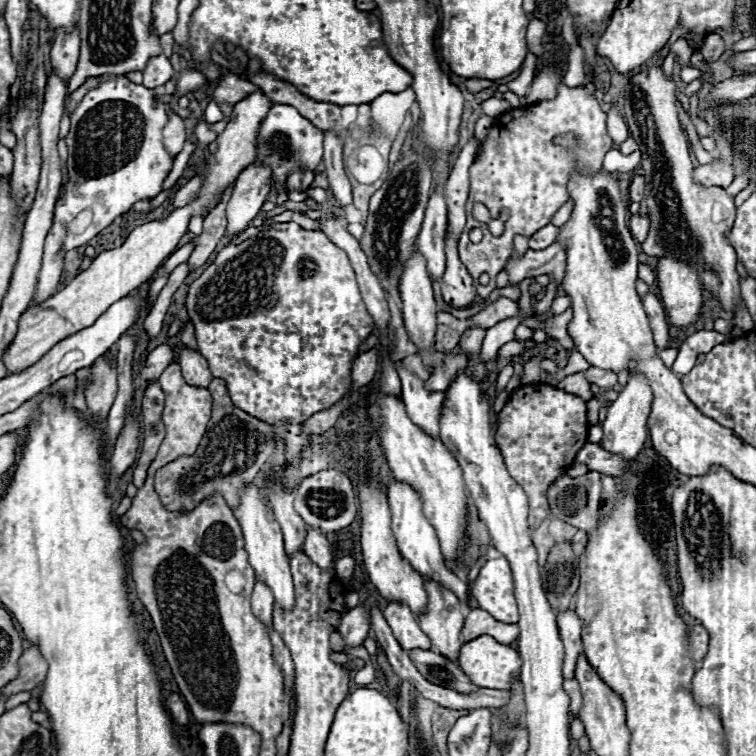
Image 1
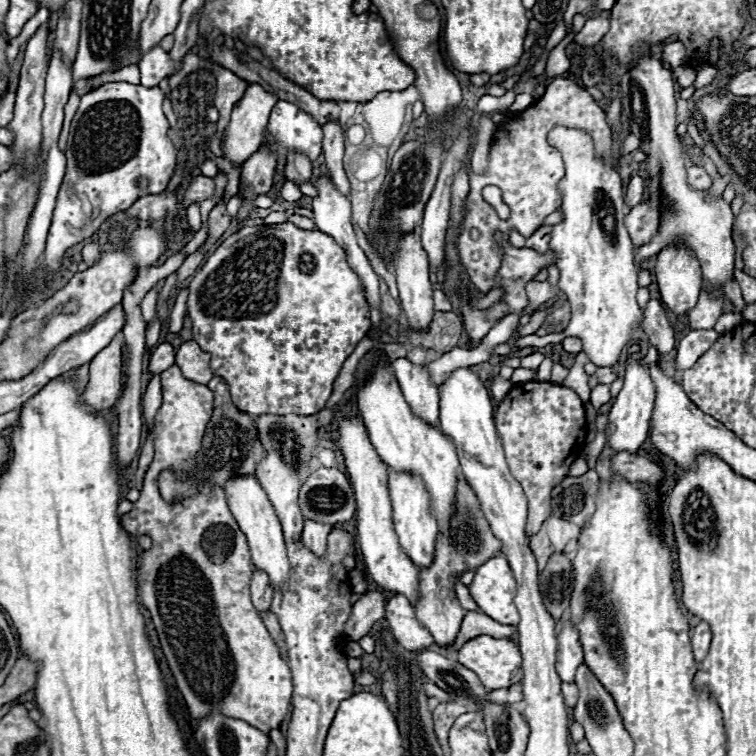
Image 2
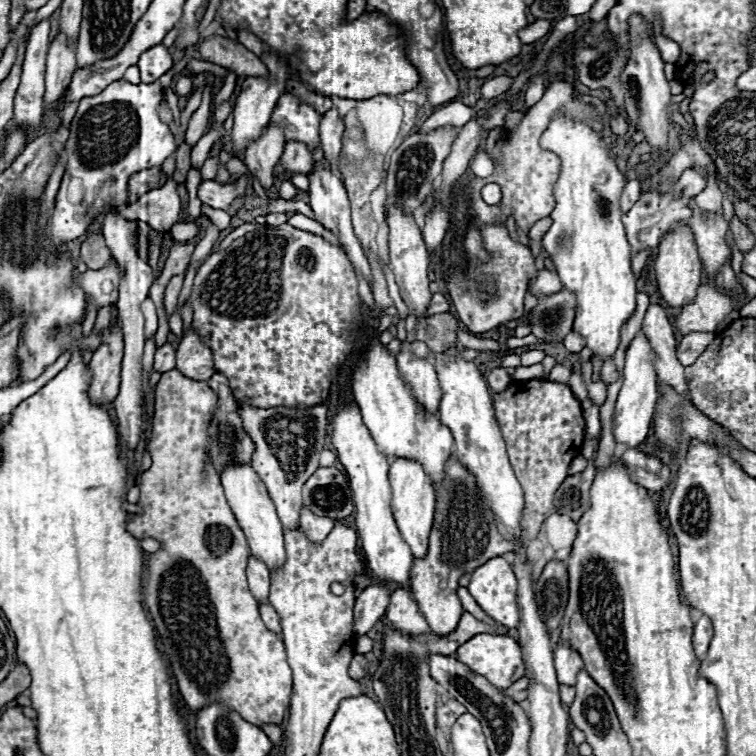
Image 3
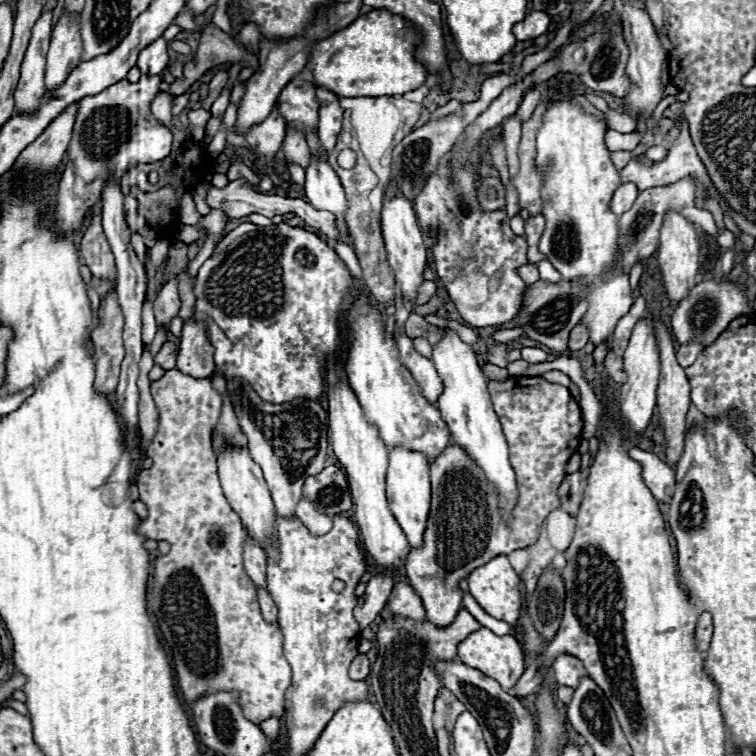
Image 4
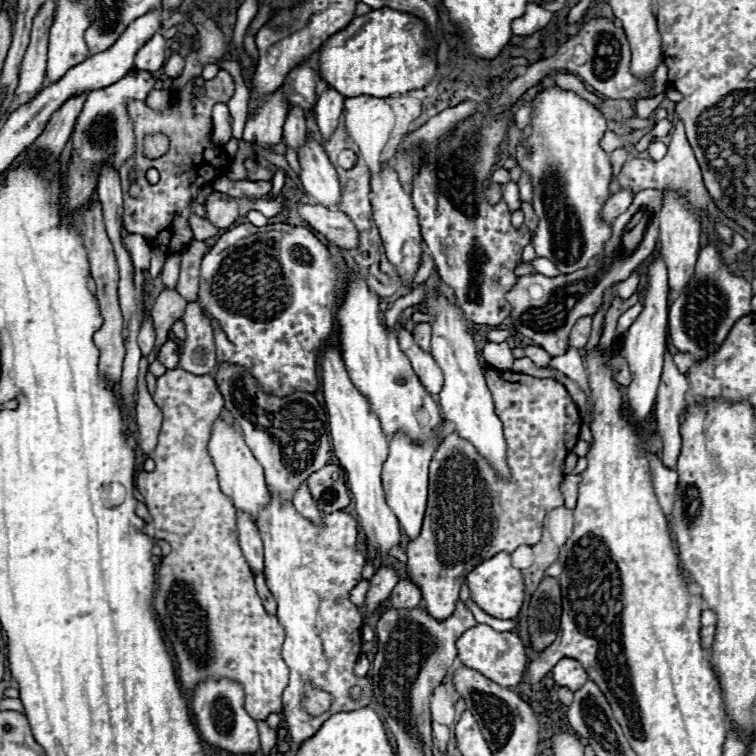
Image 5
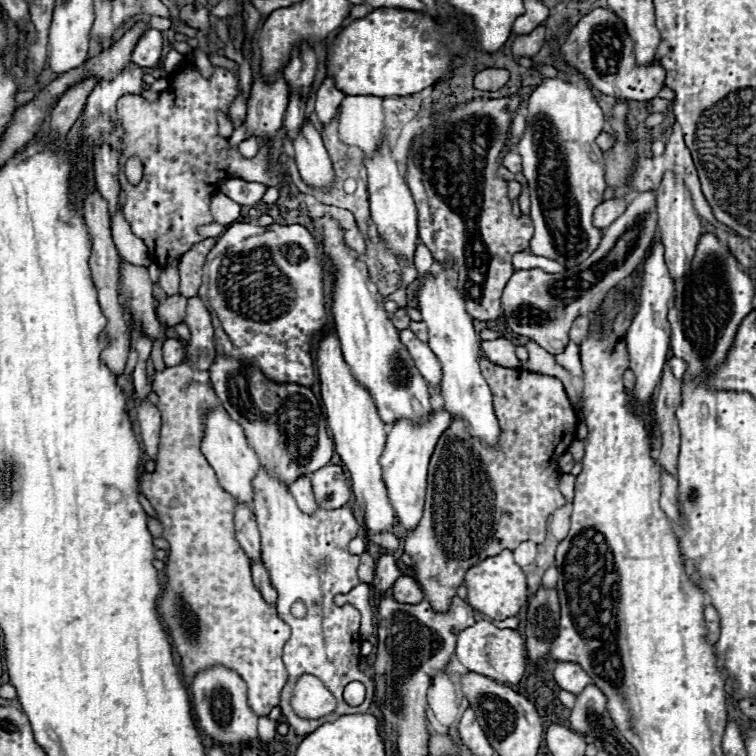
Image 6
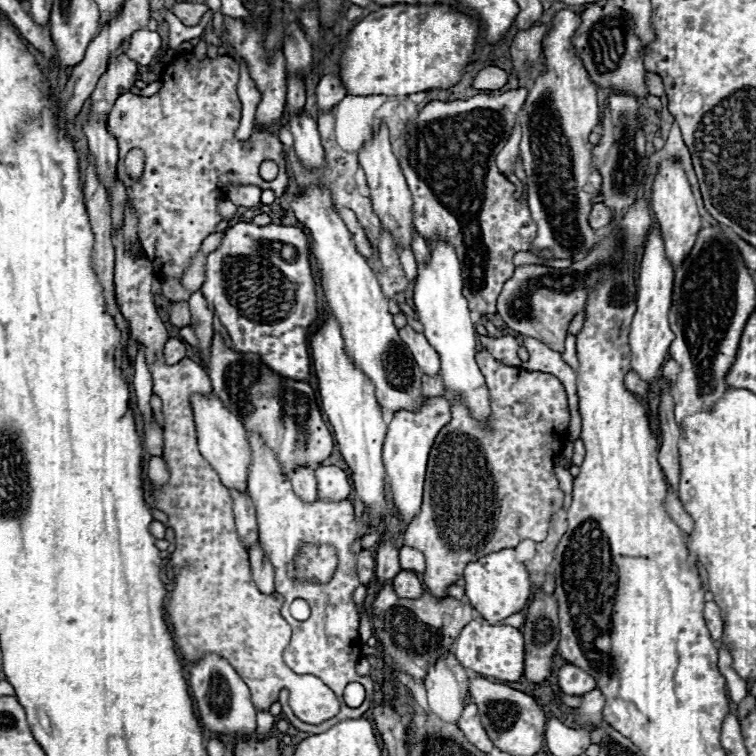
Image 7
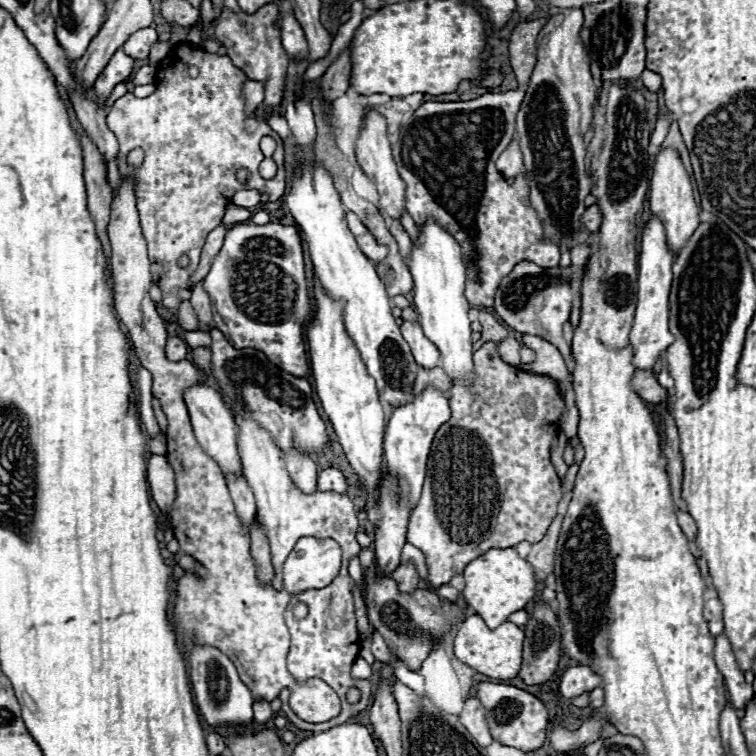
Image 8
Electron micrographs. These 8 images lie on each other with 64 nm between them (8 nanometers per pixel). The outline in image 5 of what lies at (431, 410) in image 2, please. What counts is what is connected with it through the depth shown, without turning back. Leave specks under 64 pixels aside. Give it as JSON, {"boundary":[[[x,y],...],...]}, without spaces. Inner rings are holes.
{"boundary":[[[400,330],[398,332],[398,340],[400,340],[400,348],[406,352],[406,356],[412,362],[414,372],[418,374],[420,382],[426,386],[426,390],[430,394],[438,394],[442,388],[442,370],[438,368],[436,360],[432,358],[430,352],[424,352],[412,338],[412,334],[408,330]]]}

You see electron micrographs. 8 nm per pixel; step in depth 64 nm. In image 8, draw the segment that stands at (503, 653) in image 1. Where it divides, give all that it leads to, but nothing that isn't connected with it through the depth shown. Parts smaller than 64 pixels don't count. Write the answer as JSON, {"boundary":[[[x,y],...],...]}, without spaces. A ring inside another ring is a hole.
{"boundary":[[[474,614],[474,616],[468,616],[458,630],[454,638],[454,654],[460,662],[468,664],[470,668],[474,668],[484,676],[498,678],[498,680],[512,680],[518,676],[518,670],[520,670],[522,642],[524,642],[524,632],[516,624],[504,622],[496,630],[490,630],[484,624],[484,620]]]}

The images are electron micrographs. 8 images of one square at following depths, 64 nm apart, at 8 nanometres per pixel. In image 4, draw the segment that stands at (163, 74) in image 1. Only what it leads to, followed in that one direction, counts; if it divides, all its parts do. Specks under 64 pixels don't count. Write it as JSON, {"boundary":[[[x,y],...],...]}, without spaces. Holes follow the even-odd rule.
{"boundary":[[[158,38],[158,40],[154,40],[152,44],[148,44],[148,46],[138,54],[138,64],[136,64],[136,66],[140,68],[140,72],[142,72],[142,74],[152,74],[152,76],[156,76],[156,74],[160,74],[162,70],[166,70],[166,68],[168,68],[168,62],[170,62],[166,48],[168,48],[168,44],[166,44],[164,38]]]}

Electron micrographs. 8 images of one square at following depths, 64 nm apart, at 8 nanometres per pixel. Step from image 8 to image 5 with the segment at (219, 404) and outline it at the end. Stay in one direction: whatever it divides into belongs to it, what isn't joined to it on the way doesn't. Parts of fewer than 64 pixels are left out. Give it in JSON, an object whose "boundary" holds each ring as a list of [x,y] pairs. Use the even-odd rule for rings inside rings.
{"boundary":[[[216,418],[212,424],[212,434],[208,440],[208,454],[218,470],[220,488],[226,496],[232,498],[238,510],[248,512],[254,520],[258,518],[258,510],[268,504],[268,488],[264,482],[264,472],[258,460],[254,460],[250,448],[244,444],[242,430],[236,424],[226,424],[222,418]]]}

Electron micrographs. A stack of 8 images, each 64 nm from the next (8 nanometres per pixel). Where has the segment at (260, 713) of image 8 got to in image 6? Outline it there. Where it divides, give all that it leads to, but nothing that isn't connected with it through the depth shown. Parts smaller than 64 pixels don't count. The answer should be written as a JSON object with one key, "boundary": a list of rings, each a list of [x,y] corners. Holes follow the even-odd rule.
{"boundary":[[[268,716],[258,718],[258,736],[260,736],[262,744],[270,744],[274,740],[276,732],[276,722],[274,720],[270,720]]]}

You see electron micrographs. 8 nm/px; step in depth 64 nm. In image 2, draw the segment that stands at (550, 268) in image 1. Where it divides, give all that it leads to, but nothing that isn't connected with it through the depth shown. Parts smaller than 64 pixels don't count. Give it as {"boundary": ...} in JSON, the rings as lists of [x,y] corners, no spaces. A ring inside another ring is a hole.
{"boundary":[[[508,240],[502,242],[502,264],[498,270],[500,286],[504,288],[504,296],[500,302],[508,304],[508,314],[518,314],[528,304],[526,284],[536,278],[536,274],[548,264],[556,262],[554,252],[538,254],[532,248],[514,248]]]}

